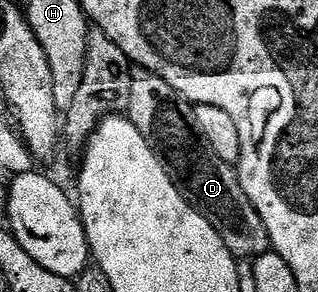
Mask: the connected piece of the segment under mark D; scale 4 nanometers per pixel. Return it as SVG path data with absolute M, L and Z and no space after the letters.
M136 68L131 75L131 86L129 87L129 103L125 110L126 116L137 127L137 131L141 131L141 135L149 143L151 150L157 155L159 162L165 167L165 171L170 175L172 183L183 192L183 198L191 204L205 219L209 219L209 223L213 227L213 231L217 231L217 235L221 235L221 243L225 243L225 247L229 247L229 251L236 259L254 259L265 255L271 249L271 236L269 231L265 231L265 223L261 219L261 215L257 215L257 207L253 207L253 203L249 203L249 195L245 195L245 191L239 182L238 172L232 166L226 165L221 159L217 159L217 155L213 155L211 148L207 146L207 142L199 136L194 120L191 116L193 113L192 106L180 97L177 91L173 91L173 87L169 87L169 83L165 83L156 73L150 73L147 69Z

